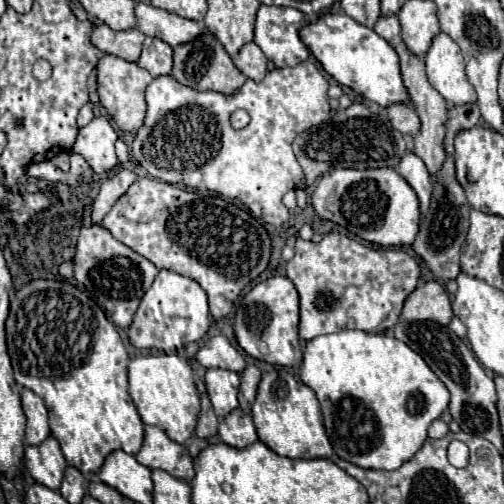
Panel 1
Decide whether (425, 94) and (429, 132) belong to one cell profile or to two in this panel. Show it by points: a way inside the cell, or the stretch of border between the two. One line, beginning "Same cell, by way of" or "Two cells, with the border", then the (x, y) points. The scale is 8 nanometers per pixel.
Same cell, by way of (431, 112)

